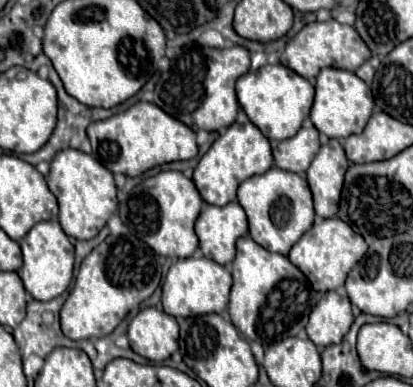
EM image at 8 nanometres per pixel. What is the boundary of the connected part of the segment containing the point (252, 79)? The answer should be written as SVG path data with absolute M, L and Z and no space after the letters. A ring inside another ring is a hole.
M266 65L258 71L248 71L236 81L236 95L240 107L246 111L248 119L266 135L268 139L290 139L298 133L298 127L308 117L312 101L314 101L314 87L308 79L300 77L296 71L284 65Z

